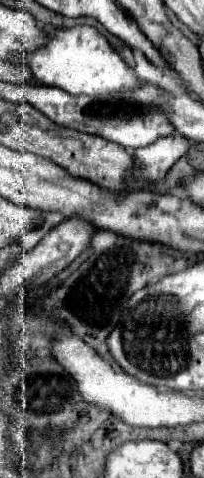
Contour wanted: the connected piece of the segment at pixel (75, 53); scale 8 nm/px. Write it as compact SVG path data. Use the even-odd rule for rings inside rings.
M75 26L75 28L69 28L69 30L57 32L55 36L51 36L49 44L43 50L37 50L29 58L25 58L23 62L31 68L37 82L45 82L47 86L57 86L61 90L67 90L69 94L95 96L95 94L111 94L111 90L127 90L127 86L139 86L139 78L135 76L135 72L109 46L107 38L91 26Z

